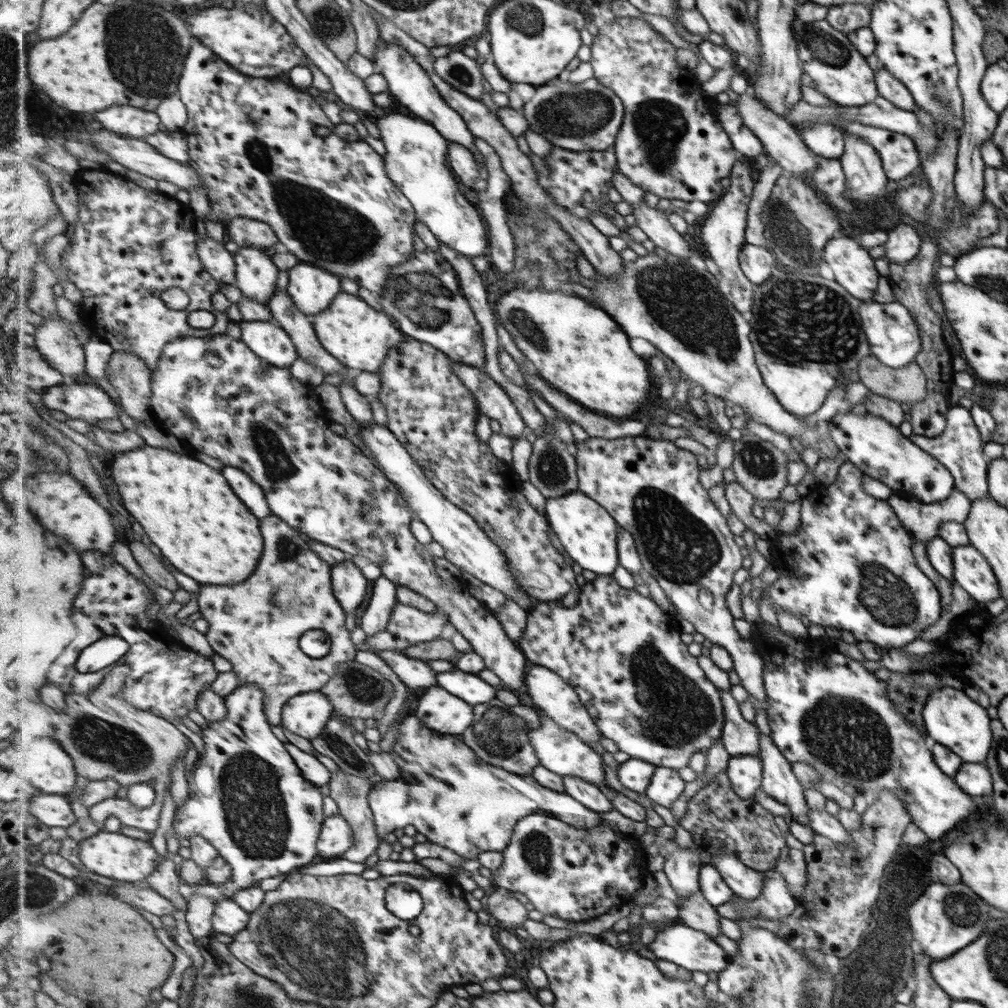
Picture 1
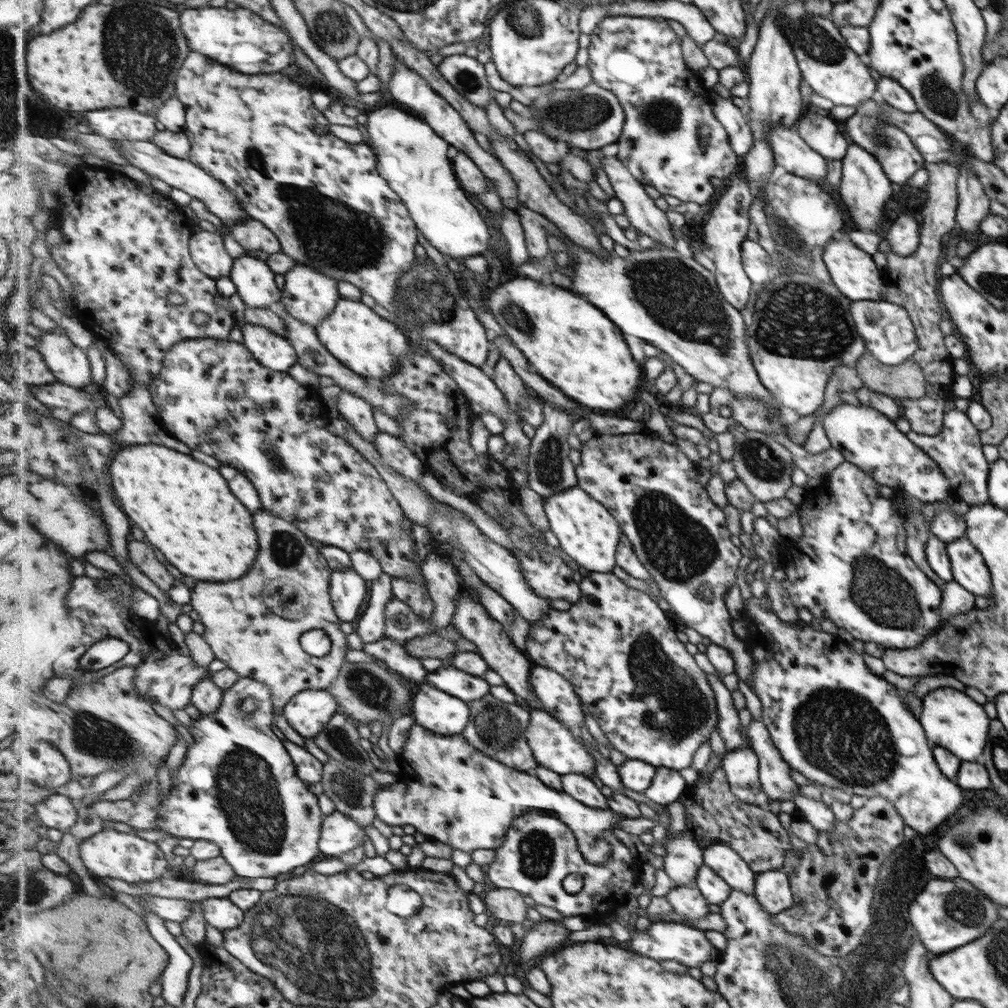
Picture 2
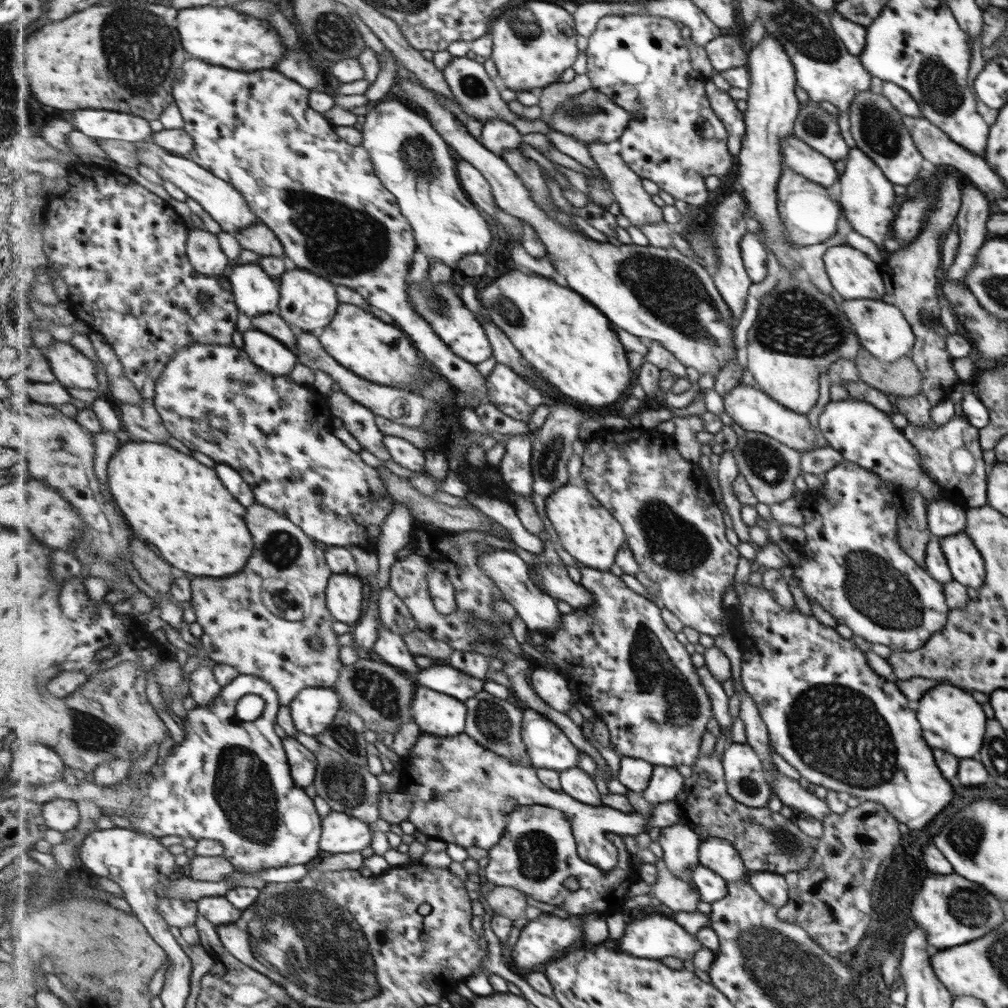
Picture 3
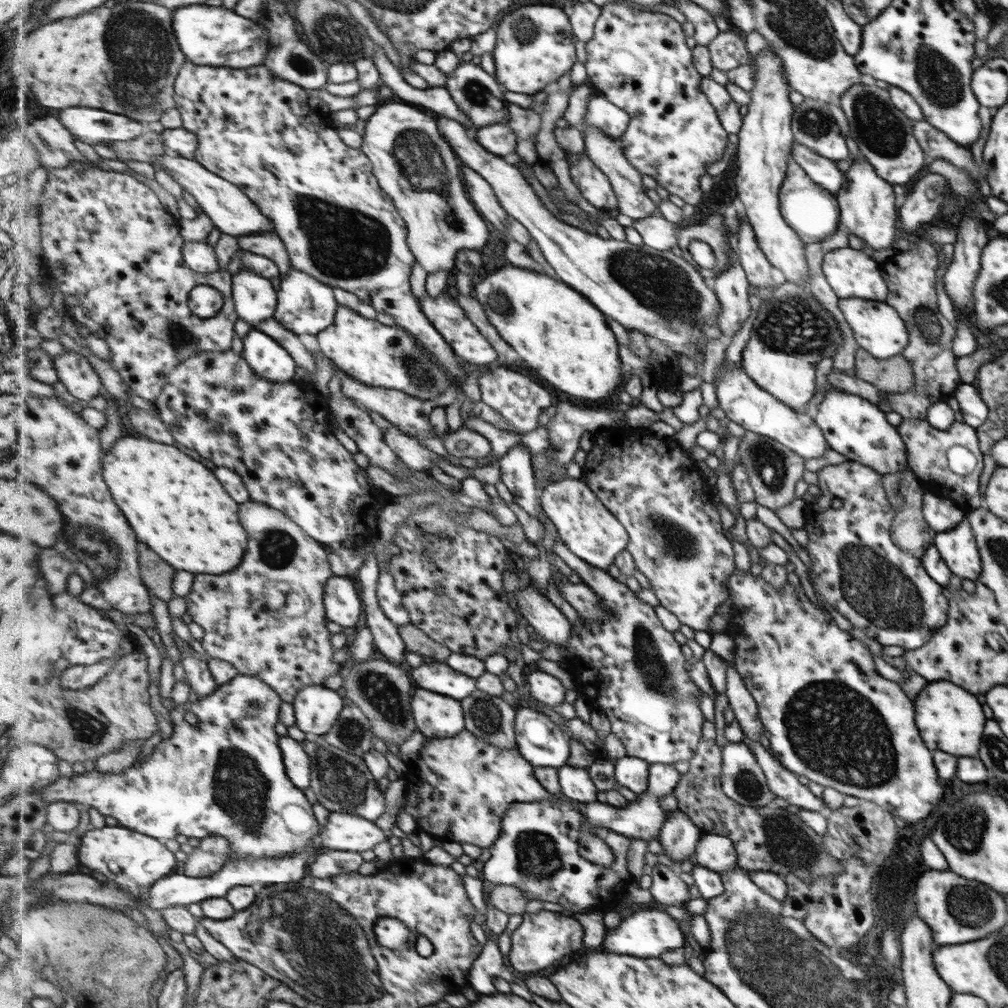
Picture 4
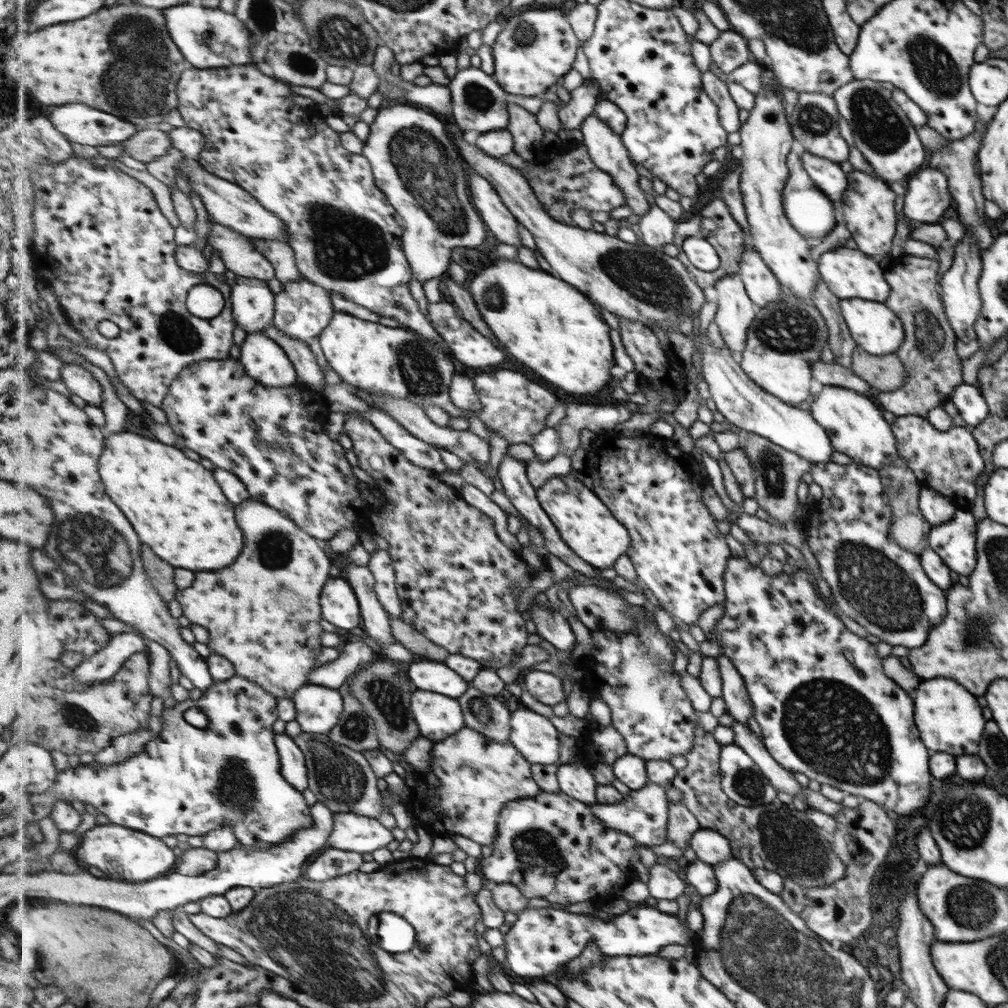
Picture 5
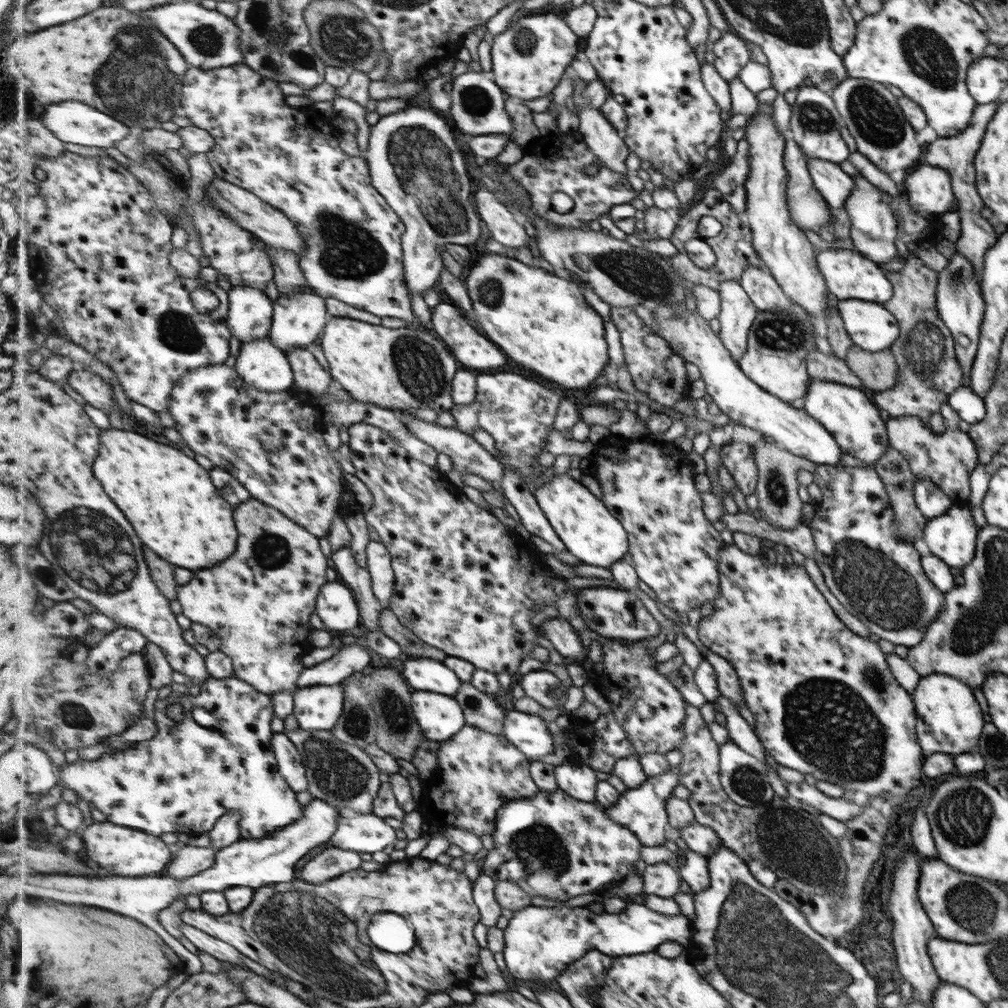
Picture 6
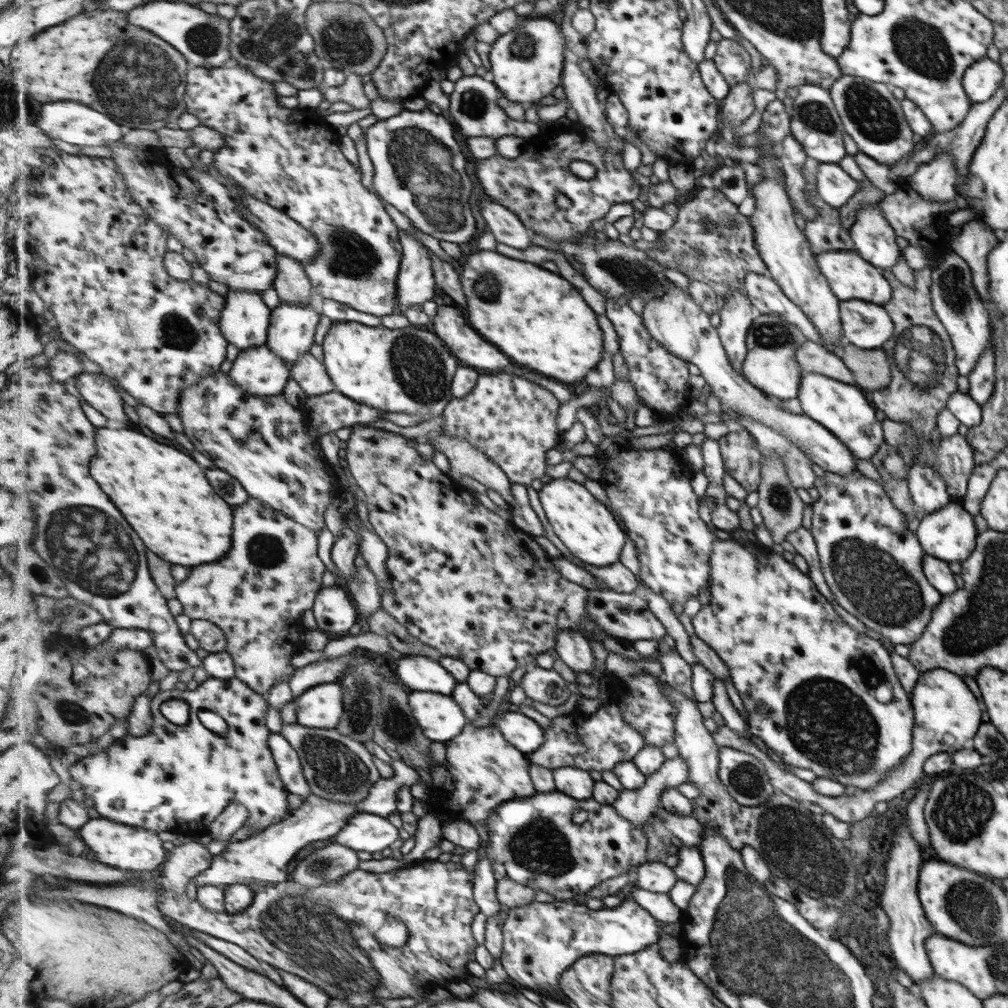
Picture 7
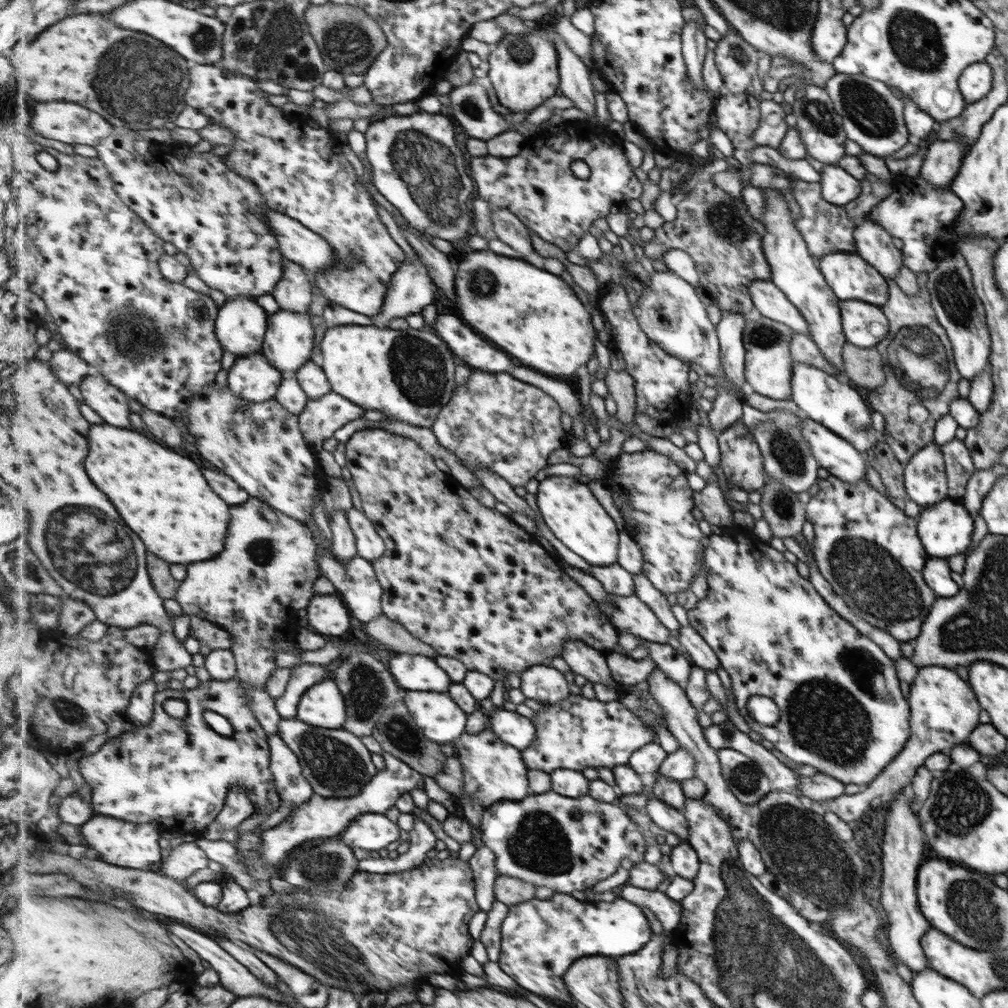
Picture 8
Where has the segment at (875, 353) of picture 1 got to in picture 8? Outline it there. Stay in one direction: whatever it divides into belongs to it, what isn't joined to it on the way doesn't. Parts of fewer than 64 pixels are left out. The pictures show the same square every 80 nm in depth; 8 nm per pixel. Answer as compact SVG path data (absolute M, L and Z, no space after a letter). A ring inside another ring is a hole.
M842 300L839 302L841 322L843 323L844 339L857 348L874 347L880 340L885 338L888 331L888 320L883 315L883 309L877 305L867 304L862 300Z

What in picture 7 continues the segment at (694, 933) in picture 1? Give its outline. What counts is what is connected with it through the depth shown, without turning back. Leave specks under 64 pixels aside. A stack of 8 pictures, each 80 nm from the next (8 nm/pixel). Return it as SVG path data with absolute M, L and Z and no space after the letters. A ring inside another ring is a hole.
M622 899L617 907L608 908L603 906L598 910L591 910L583 903L577 904L573 900L557 900L555 904L545 904L533 901L519 908L511 908L508 917L503 922L504 930L504 951L502 966L513 979L513 984L521 987L531 988L531 990L547 990L551 995L562 995L560 988L560 978L568 968L571 968L580 958L599 953L612 957L632 955L648 949L652 944L657 944L661 940L661 932L666 932L682 941L683 929L680 922L677 924L665 924L655 919L654 916L633 899Z

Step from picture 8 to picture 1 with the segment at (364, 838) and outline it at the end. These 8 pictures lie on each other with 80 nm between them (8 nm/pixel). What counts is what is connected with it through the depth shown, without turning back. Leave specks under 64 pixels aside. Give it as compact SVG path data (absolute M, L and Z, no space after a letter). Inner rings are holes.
M341 814L327 816L318 843L320 857L343 856L355 846L352 825Z

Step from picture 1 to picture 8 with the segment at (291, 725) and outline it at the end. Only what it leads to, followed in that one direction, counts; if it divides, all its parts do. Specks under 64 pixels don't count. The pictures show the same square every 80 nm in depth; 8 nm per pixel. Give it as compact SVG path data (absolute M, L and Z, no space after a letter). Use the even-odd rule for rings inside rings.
M329 678L308 688L298 705L297 717L314 727L343 729L348 705L337 681Z

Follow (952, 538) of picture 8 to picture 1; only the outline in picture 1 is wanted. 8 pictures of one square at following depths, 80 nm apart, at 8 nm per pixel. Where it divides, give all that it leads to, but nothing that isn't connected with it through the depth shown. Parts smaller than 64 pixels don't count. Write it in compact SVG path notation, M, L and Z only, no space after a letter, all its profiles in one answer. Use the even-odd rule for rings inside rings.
M972 545L952 546L952 576L977 604L999 599L1000 588L992 568Z

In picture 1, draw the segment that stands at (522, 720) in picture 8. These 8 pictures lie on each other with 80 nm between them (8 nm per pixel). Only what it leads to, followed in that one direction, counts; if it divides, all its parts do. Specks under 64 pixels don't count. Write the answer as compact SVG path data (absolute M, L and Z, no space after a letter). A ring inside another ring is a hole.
M544 714L542 727L530 732L530 737L536 753L538 754L540 764L560 774L561 776L577 776L583 780L588 780L597 786L604 784L609 787L606 782L606 766L603 758L595 752L591 746L583 742L577 734L563 730L551 717Z

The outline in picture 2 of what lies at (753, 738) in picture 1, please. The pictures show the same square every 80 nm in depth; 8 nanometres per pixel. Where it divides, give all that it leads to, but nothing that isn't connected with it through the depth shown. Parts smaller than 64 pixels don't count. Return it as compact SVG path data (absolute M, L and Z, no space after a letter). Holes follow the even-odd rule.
M706 674L706 677L715 700L715 712L718 717L716 730L724 742L724 747L729 751L740 746L749 746L748 736L740 731L738 712L733 708L730 691L725 689L717 675Z

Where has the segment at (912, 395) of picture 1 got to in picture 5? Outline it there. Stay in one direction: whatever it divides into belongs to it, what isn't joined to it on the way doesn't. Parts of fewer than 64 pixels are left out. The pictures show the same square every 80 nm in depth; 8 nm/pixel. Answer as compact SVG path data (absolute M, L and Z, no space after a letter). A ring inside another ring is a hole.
M860 346L852 350L850 370L861 377L875 392L891 392L902 386L907 373L895 353L875 356Z

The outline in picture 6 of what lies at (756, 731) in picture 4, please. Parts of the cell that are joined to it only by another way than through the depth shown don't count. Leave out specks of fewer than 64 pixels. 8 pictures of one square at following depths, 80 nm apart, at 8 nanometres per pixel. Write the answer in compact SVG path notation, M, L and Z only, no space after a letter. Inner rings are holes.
M707 649L707 652L699 651L702 658L712 664L715 671L716 683L721 697L725 697L731 705L745 705L741 698L741 687L733 667L718 654Z

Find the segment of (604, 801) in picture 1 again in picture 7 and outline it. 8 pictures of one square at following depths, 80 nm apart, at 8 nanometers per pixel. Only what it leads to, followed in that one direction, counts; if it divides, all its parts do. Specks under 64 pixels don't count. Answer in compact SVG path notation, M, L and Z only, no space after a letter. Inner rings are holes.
M575 767L556 768L554 770L556 790L577 800L587 800L594 796L596 781L588 770Z

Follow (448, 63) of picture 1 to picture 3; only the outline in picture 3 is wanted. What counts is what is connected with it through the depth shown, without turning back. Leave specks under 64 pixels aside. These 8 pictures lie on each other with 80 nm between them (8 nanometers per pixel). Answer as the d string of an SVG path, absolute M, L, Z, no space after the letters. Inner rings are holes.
M452 57L449 64L442 70L446 76L447 83L451 88L451 92L455 94L457 102L462 106L462 109L473 118L486 123L495 118L501 118L509 124L513 124L519 130L519 133L525 135L529 133L541 133L547 135L551 132L548 124L545 124L543 118L538 120L526 120L520 114L514 111L514 106L511 103L505 102L501 98L501 88L499 81L491 80L489 74L485 72L483 63L467 57Z

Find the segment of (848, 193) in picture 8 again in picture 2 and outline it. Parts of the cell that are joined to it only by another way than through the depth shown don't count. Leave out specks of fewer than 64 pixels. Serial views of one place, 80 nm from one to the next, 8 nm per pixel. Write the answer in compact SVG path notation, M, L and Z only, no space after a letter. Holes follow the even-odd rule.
M773 126L766 136L773 160L781 171L813 182L824 181L828 160L809 149L794 129Z

